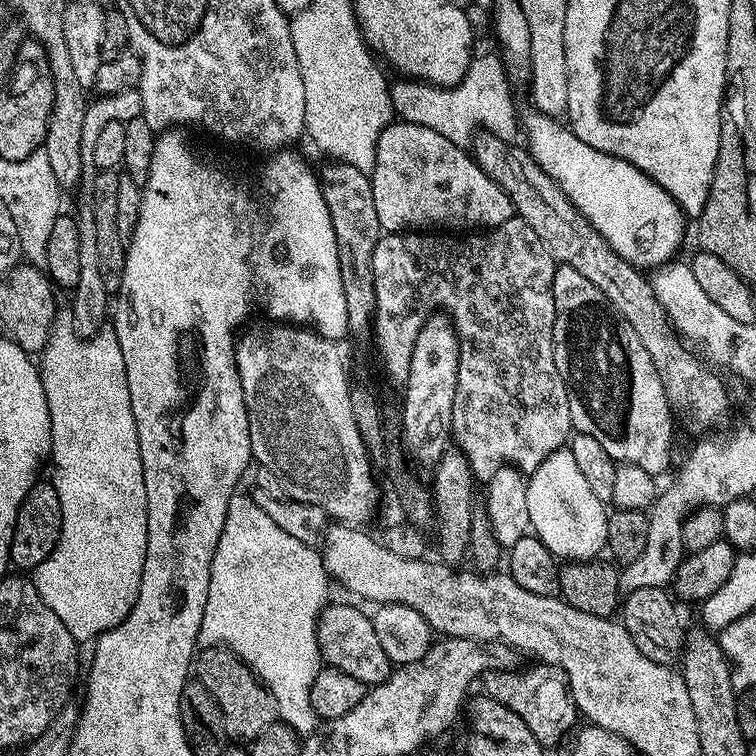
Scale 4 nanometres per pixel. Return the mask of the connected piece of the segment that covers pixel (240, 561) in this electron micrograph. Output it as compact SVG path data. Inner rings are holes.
M251 495L230 497L222 538L218 538L210 566L210 590L204 606L202 639L204 642L218 638L231 641L244 657L260 668L261 676L272 686L270 694L274 694L276 699L279 719L304 738L318 728L318 717L312 705L314 678L318 678L322 667L320 647L316 641L316 617L325 603L324 591L328 584L330 580L324 571L323 559L313 545L298 542L298 538L281 530L270 519L270 514L252 501Z

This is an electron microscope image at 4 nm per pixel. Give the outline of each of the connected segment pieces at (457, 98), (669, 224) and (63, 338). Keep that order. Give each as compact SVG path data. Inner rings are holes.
M473 55L468 72L464 75L464 81L457 84L454 88L437 88L423 82L400 82L400 84L391 89L392 107L395 115L400 116L405 125L415 126L418 128L429 128L438 134L442 134L442 138L446 138L450 142L454 142L454 146L465 150L473 147L476 132L484 133L490 136L498 136L501 138L510 138L514 132L514 116L512 114L512 106L508 98L508 86L504 82L506 73L504 71L503 61L499 55L480 56Z
M537 110L525 114L526 152L532 163L556 185L560 195L605 241L613 255L639 270L667 265L684 240L686 213L679 201L630 162L586 146L583 135L575 136L560 123Z
M111 327L103 328L91 333L92 340L83 340L79 331L71 332L68 328L61 332L49 331L38 356L42 390L50 410L50 482L58 490L62 518L60 536L52 553L35 568L34 583L42 602L62 618L62 626L70 630L77 642L95 641L101 632L109 632L114 622L130 614L134 606L132 596L100 596L100 592L124 588L124 580L120 580L124 572L112 572L112 584L108 584L108 568L136 564L136 560L128 560L128 552L136 552L136 516L148 516L138 430L130 406L130 386L126 386L126 362L122 362L122 346L118 346L115 331ZM100 548L104 548L104 564L100 564Z

